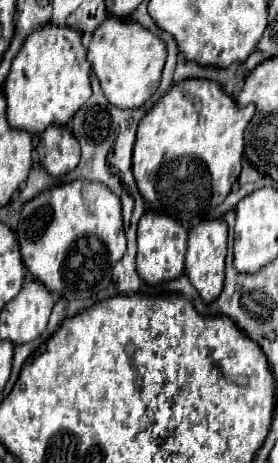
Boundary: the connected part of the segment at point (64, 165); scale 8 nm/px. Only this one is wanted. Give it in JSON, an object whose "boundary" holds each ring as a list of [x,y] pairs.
{"boundary":[[[48,127],[48,131],[40,135],[36,153],[52,177],[70,173],[80,161],[80,145],[68,127]]]}

